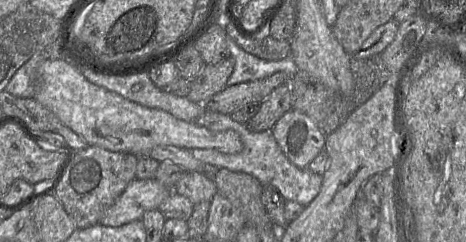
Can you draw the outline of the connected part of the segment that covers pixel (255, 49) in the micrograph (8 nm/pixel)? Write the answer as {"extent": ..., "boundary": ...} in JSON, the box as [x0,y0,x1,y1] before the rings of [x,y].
{"extent":[224,22,291,61],"boundary":[[[224,22],[224,28],[227,36],[240,48],[258,58],[278,61],[291,54],[290,41],[276,40],[271,36],[264,39],[247,38],[241,35],[235,26],[229,22]]]}

